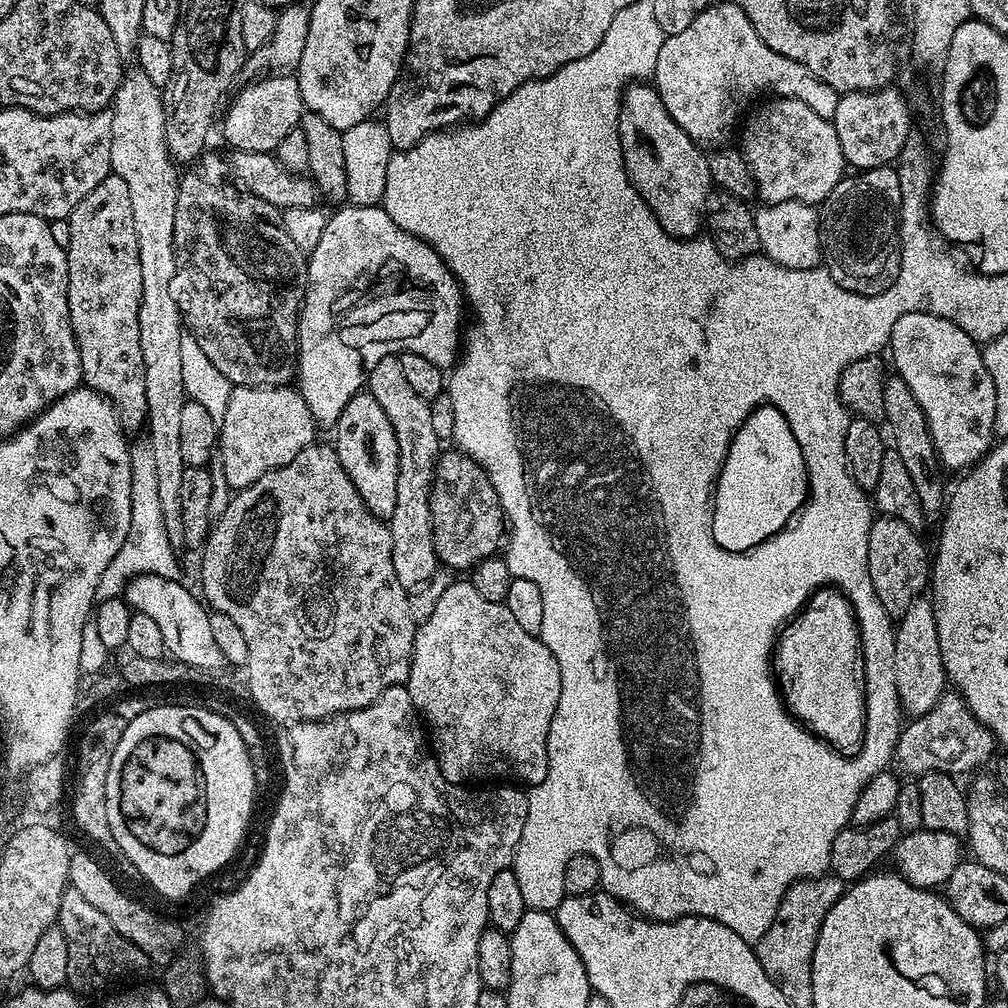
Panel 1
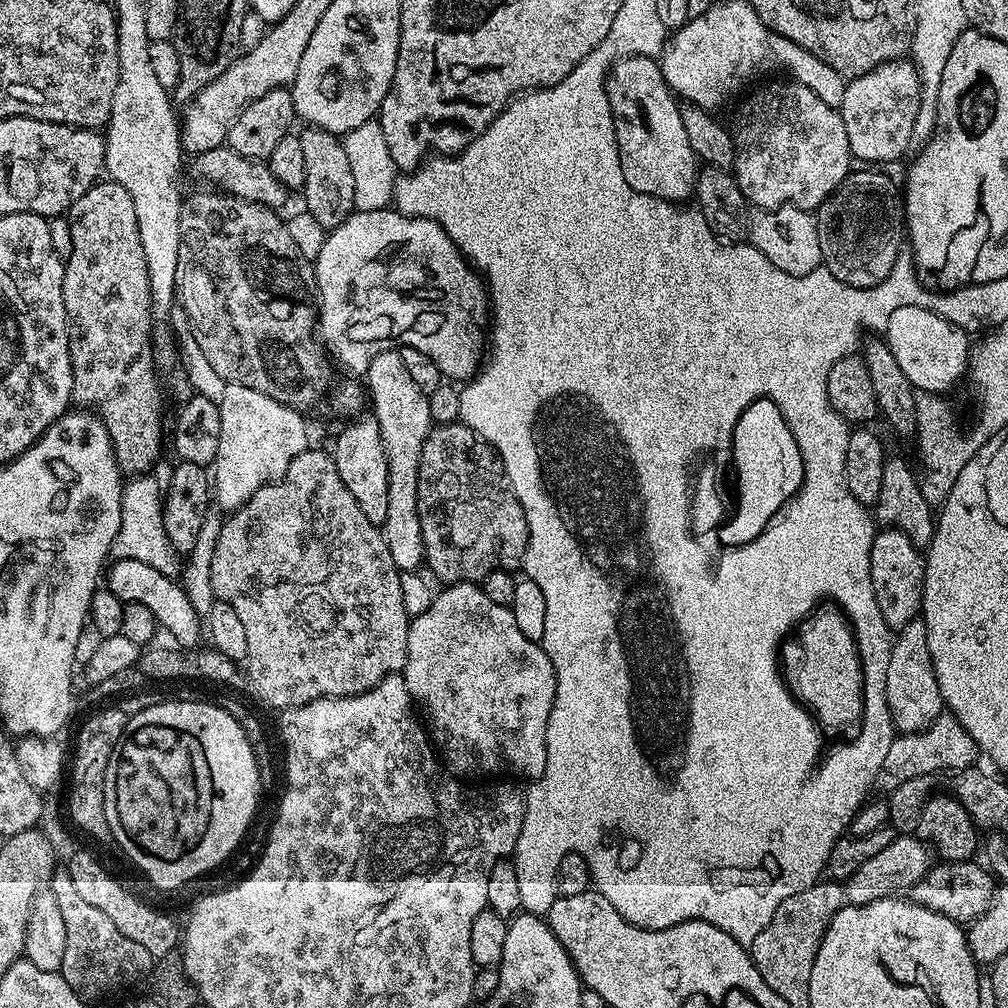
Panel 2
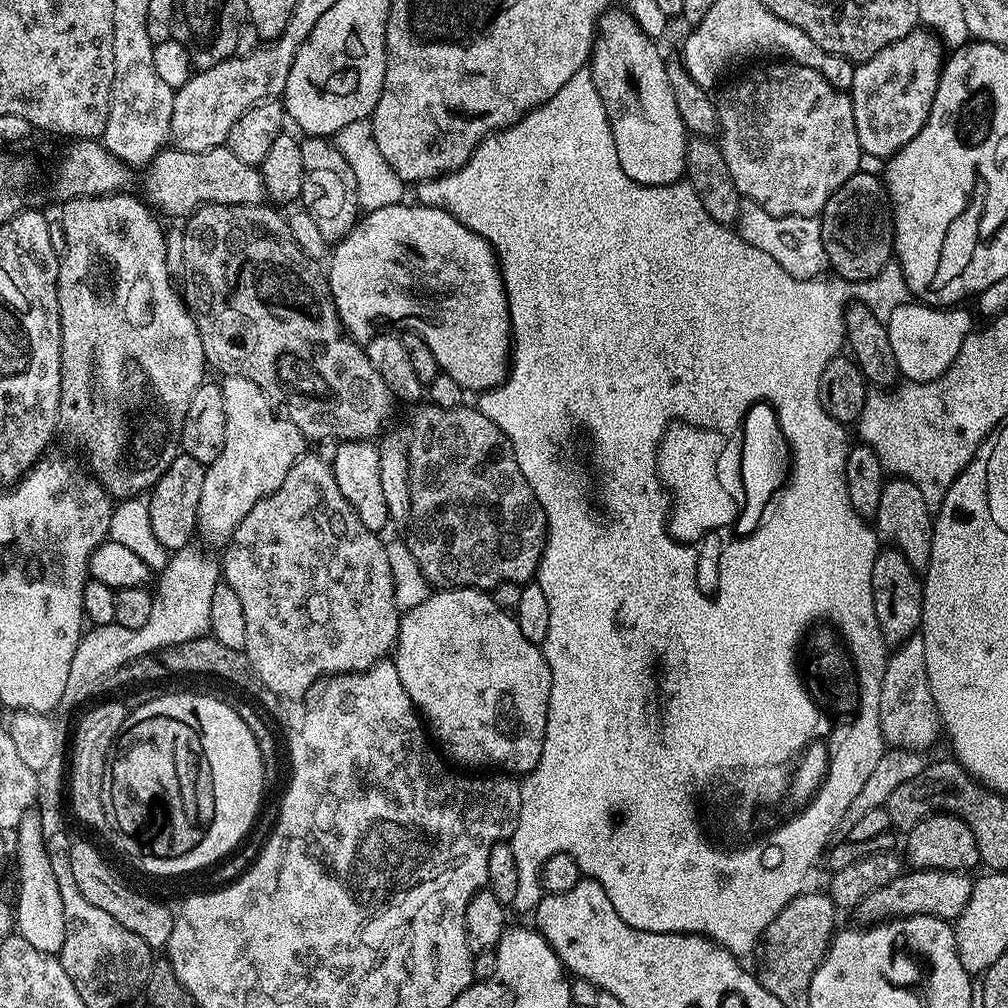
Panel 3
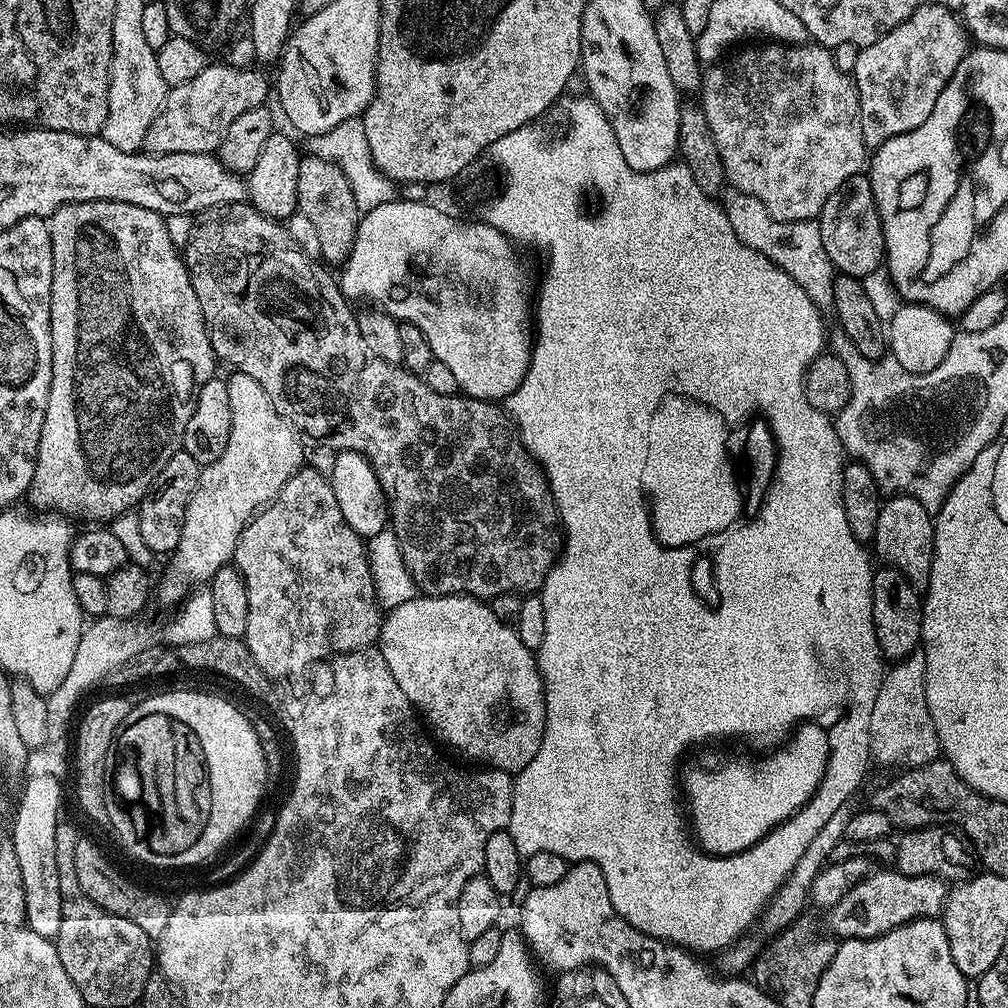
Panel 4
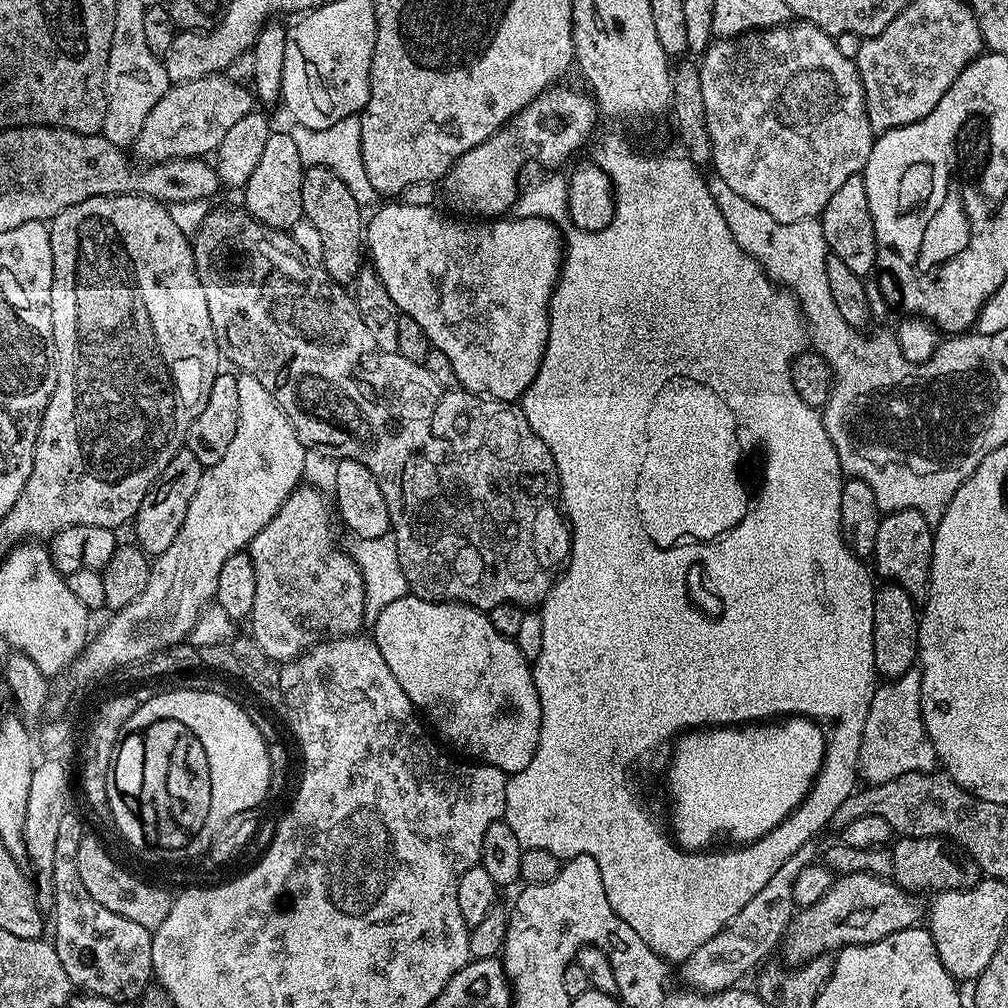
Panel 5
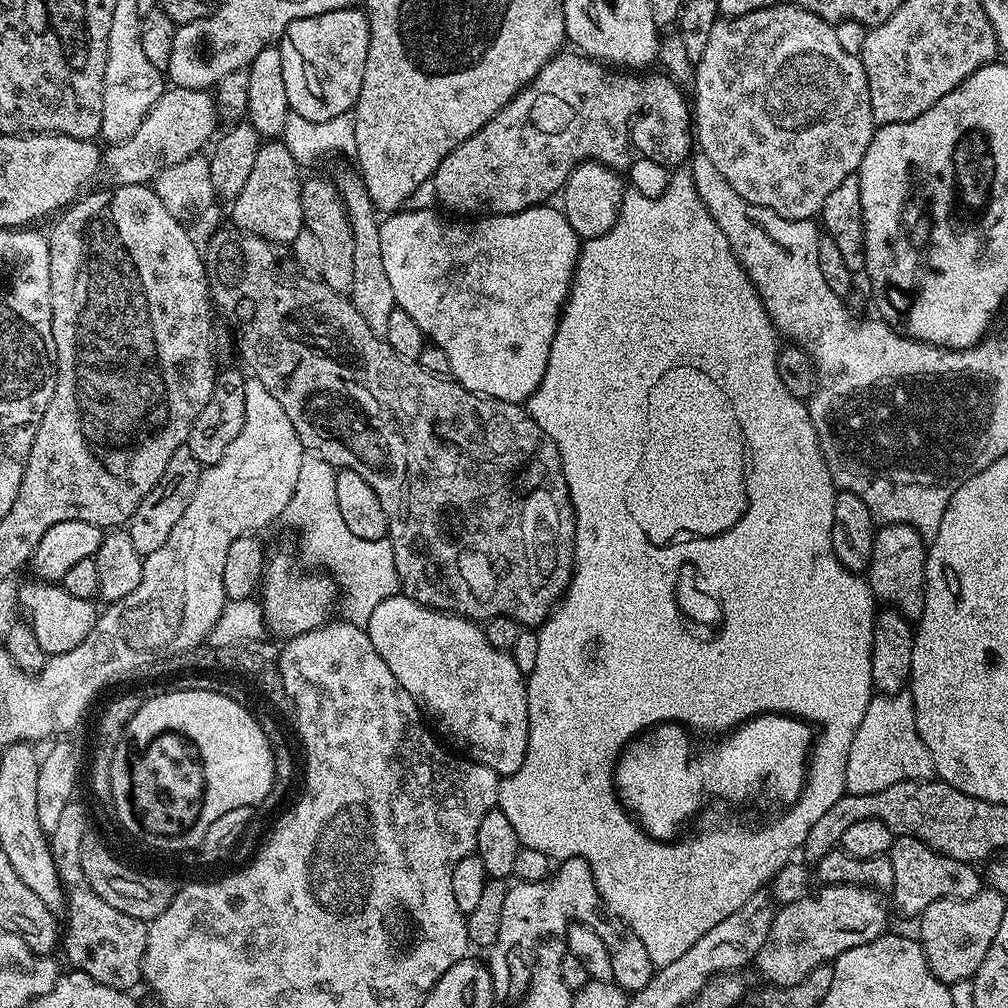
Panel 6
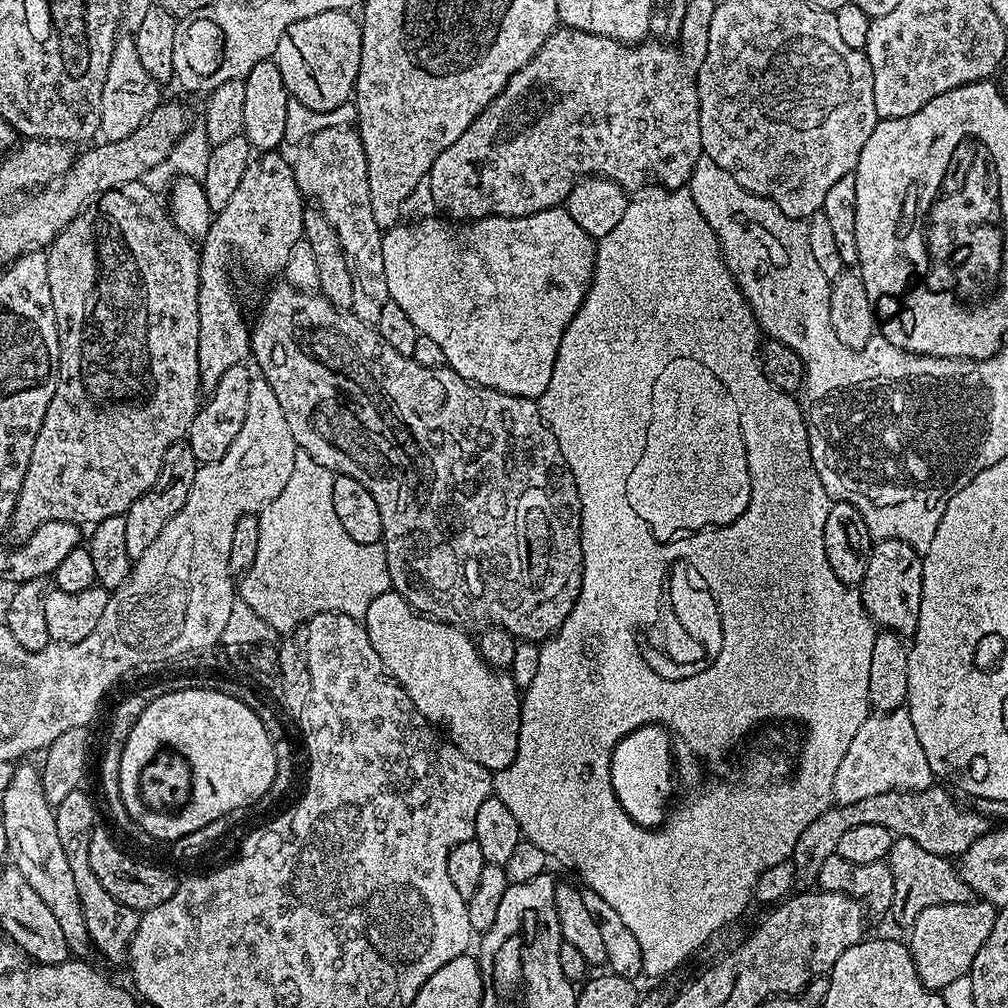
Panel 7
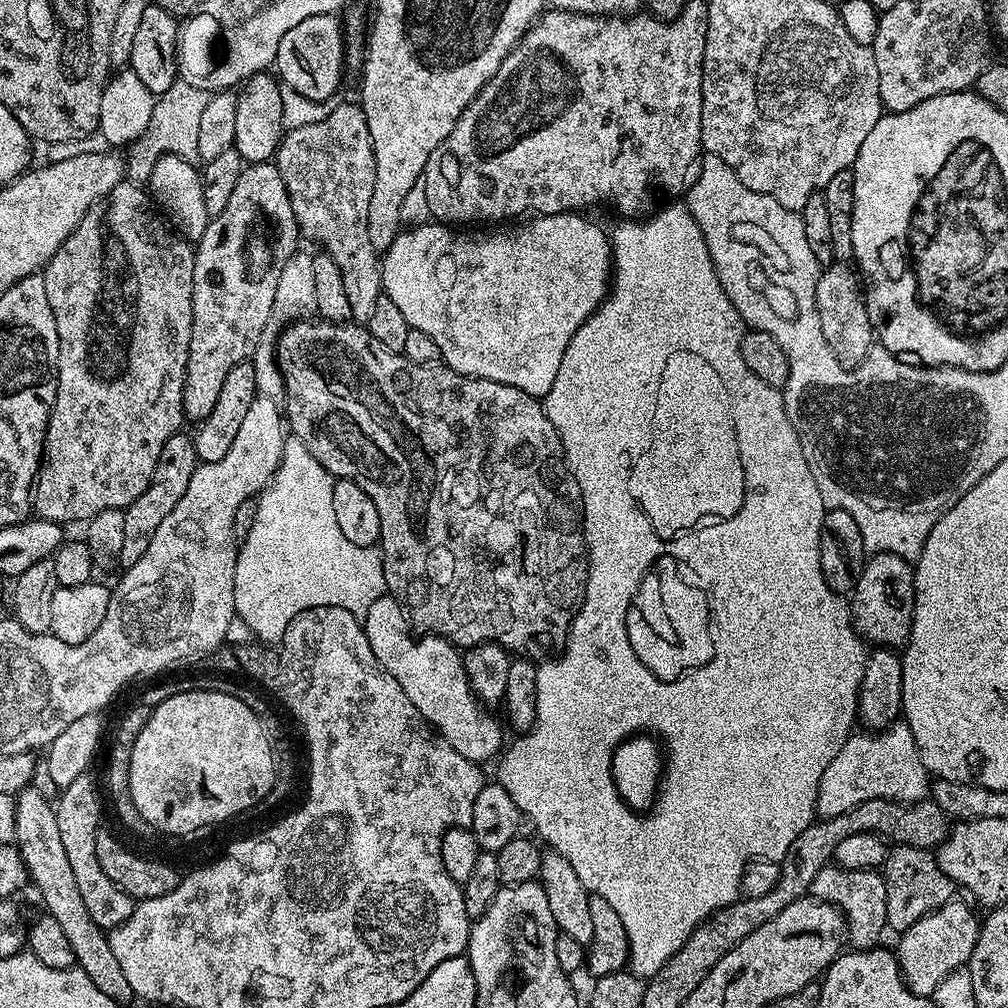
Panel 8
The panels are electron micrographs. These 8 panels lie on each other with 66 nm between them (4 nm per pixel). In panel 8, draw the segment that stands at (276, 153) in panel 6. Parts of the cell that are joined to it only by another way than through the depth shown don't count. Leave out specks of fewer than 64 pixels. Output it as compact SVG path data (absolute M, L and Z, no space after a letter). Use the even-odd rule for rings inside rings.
M275 163L248 164L244 167L226 210L209 219L206 234L202 234L202 238L194 244L192 329L184 383L184 415L189 421L199 422L208 417L210 410L214 410L214 402L218 402L218 393L222 390L226 374L255 352L274 306L274 293L278 290L282 266L286 266L286 262L290 262L297 252L296 239L301 239L301 236L294 218L294 206L290 206L290 194L286 194L286 182L282 182L282 174Z

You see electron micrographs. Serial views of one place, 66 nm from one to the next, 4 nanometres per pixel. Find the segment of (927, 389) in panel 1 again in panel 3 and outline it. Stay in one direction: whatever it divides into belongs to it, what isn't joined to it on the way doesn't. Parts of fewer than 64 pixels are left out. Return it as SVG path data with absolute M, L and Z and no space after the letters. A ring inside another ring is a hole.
M909 302L899 304L897 308L886 317L890 347L894 350L894 358L900 367L901 377L908 382L921 380L936 380L954 362L962 342L973 331L972 316L962 306L929 306L924 302Z

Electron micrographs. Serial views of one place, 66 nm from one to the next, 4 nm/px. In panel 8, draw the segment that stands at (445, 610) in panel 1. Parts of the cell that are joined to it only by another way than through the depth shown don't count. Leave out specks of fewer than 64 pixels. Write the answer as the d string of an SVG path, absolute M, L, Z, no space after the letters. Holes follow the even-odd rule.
M390 594L380 596L378 602L370 606L362 623L366 642L370 642L370 650L374 650L374 658L378 658L385 670L398 678L398 686L402 686L406 698L418 706L418 714L422 714L422 718L439 732L440 737L450 742L462 758L485 762L495 761L501 755L506 744L505 725L501 721L500 725L490 713L484 712L488 710L468 683L461 649L449 640L431 634L421 635L421 640L415 640L408 633L410 624L404 609Z

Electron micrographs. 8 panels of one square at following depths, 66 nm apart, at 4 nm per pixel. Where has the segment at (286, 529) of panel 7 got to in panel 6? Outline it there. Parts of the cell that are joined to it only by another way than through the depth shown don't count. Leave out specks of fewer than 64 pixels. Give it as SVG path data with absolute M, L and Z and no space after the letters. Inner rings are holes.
M305 454L298 469L298 486L294 486L294 496L282 516L284 520L288 519L290 527L300 531L299 559L334 577L337 589L342 593L343 619L367 626L370 614L374 614L374 606L401 591L400 579L394 566L392 543L387 538L358 538L347 528L338 510L338 493L334 491L336 474L337 469L322 458Z

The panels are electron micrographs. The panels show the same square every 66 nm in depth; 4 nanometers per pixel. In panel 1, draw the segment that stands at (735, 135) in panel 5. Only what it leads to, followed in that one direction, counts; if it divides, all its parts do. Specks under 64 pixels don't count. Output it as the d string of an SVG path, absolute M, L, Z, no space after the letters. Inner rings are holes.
M781 96L764 102L761 108L753 107L752 117L743 121L744 133L739 144L756 183L756 196L762 198L764 204L791 200L813 206L823 204L830 190L846 175L838 130L831 120L814 114L801 100Z

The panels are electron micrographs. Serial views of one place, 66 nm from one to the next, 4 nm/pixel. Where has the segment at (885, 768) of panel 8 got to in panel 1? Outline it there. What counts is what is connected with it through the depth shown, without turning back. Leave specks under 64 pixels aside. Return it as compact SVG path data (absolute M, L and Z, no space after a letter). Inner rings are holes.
M921 598L913 602L910 610L906 610L906 614L895 621L894 627L894 682L898 688L901 709L909 717L915 718L929 712L946 691L946 677L942 654L938 650L938 628L934 622L931 599Z

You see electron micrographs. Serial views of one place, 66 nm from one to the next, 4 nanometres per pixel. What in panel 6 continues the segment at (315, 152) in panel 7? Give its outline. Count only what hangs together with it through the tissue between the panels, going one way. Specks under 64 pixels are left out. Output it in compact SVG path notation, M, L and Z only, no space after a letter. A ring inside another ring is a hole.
M344 176L338 180L340 195L344 197L344 209L354 236L354 286L350 299L358 314L362 314L362 322L366 322L366 326L370 326L376 336L383 337L390 319L390 310L396 308L396 299L390 286L390 278L386 278L386 266L382 266L380 220L376 207L372 205L364 181L352 176Z

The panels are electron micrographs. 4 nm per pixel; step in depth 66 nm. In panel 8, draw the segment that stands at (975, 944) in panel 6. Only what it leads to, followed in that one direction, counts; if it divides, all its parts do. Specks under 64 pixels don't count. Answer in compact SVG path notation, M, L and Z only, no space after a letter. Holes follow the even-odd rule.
M953 902L926 914L914 926L899 933L900 941L894 945L894 951L908 989L919 996L935 997L938 986L948 975L967 965L974 942L978 942L980 922L981 917L975 916L966 905Z

